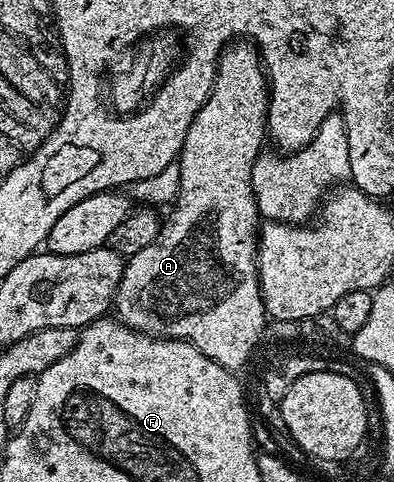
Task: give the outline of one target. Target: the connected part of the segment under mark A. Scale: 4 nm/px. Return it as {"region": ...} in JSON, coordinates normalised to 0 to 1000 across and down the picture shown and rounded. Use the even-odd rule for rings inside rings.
{"region":[[[596,85],[581,91],[553,122],[553,141],[543,154],[543,174],[533,187],[533,197],[518,210],[508,234],[497,234],[497,243],[477,268],[477,284],[467,284],[462,315],[457,315],[447,332],[457,346],[457,392],[442,432],[452,432],[431,448],[419,448],[406,483],[396,492],[396,500],[386,500],[386,508],[365,508],[365,517],[355,517],[355,525],[327,531],[317,539],[305,591],[297,608],[289,610],[284,631],[287,643],[292,647],[299,643],[294,647],[297,660],[317,670],[322,678],[348,687],[398,691],[404,697],[434,703],[464,703],[497,724],[508,724],[508,732],[518,732],[518,741],[548,749],[558,759],[574,761],[591,772],[602,772],[604,761],[619,759],[632,749],[635,734],[642,732],[645,718],[652,716],[655,701],[662,699],[675,670],[680,678],[675,635],[665,622],[665,585],[655,581],[660,448],[645,394],[640,392],[640,351],[645,349],[645,336],[655,332],[655,324],[668,320],[670,305],[665,305],[665,295],[678,295],[680,288],[675,237],[683,224],[685,185],[675,168],[675,143],[665,137],[665,118],[655,100],[632,85]]]}

